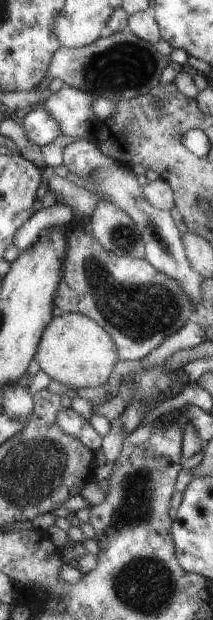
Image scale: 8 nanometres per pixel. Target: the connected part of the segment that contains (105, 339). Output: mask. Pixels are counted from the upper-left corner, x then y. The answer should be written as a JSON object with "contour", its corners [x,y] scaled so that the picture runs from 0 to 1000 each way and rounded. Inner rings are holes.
{"contour":[[[300,505],[263,511],[211,535],[174,579],[244,611],[366,629],[488,621],[554,584],[540,550],[502,531],[394,505]]]}

